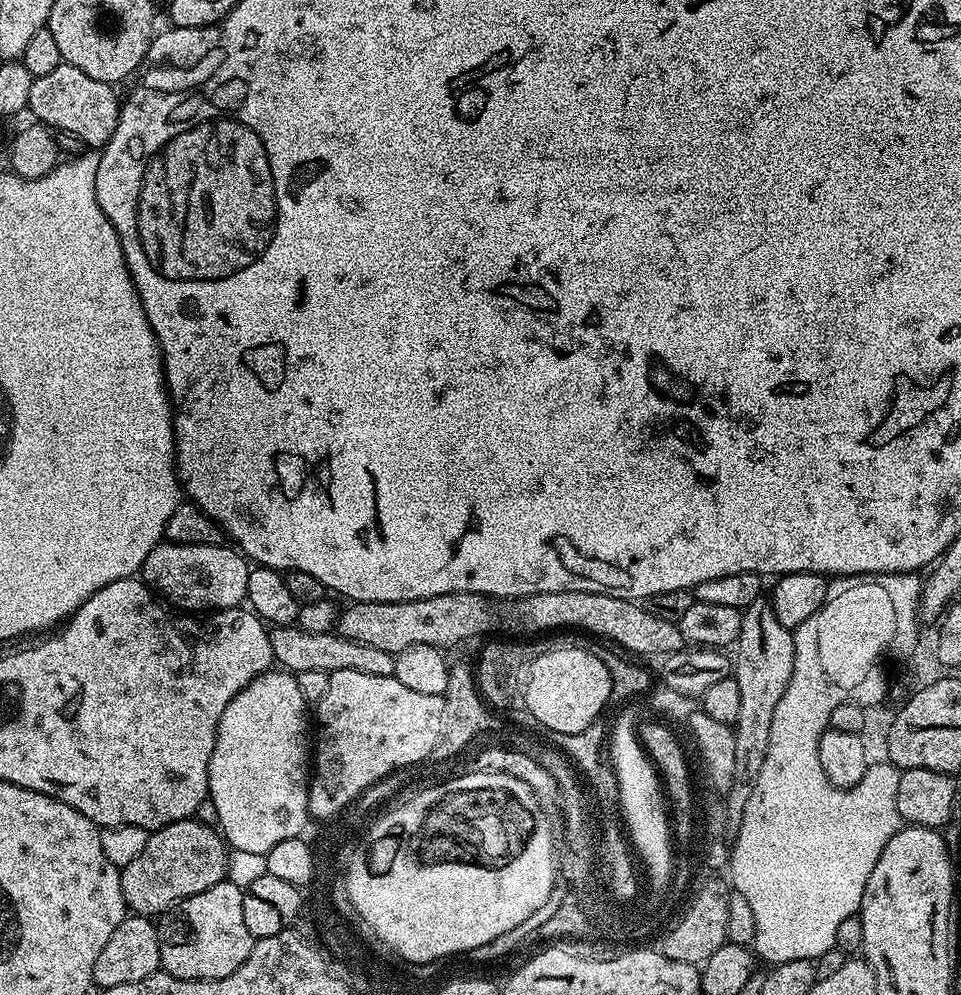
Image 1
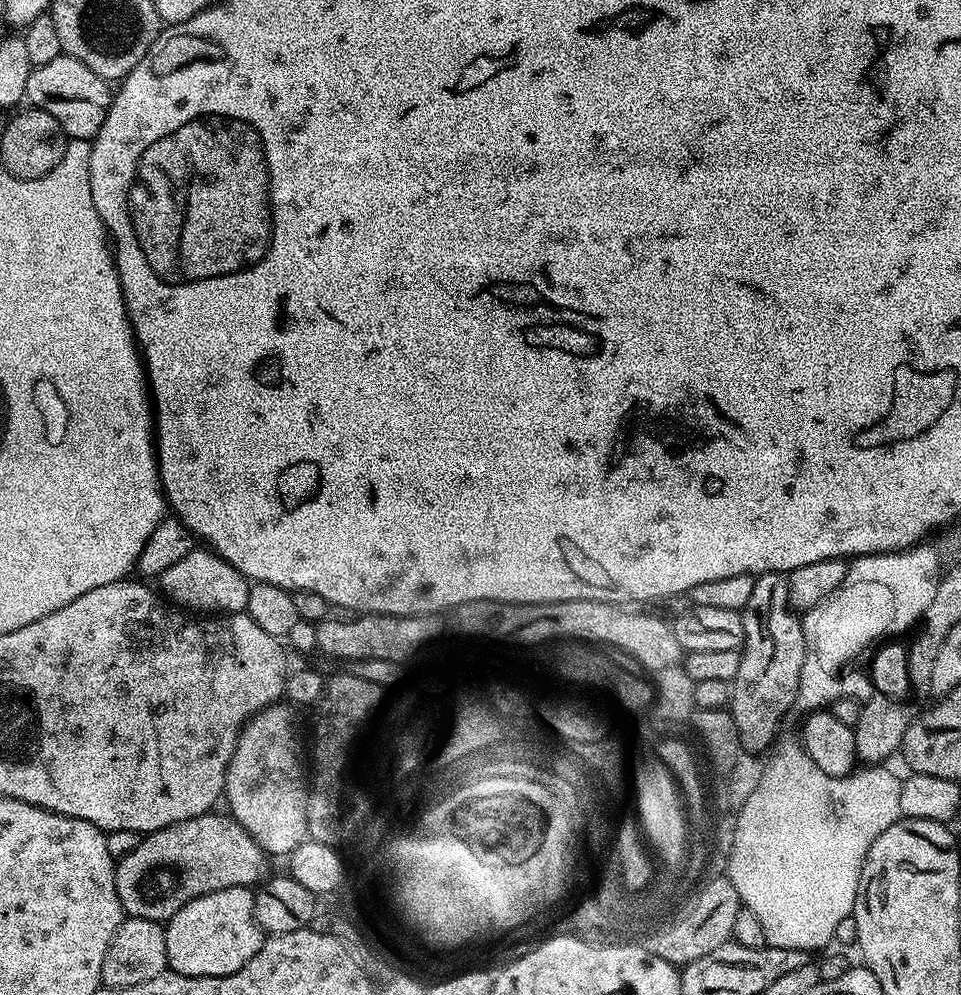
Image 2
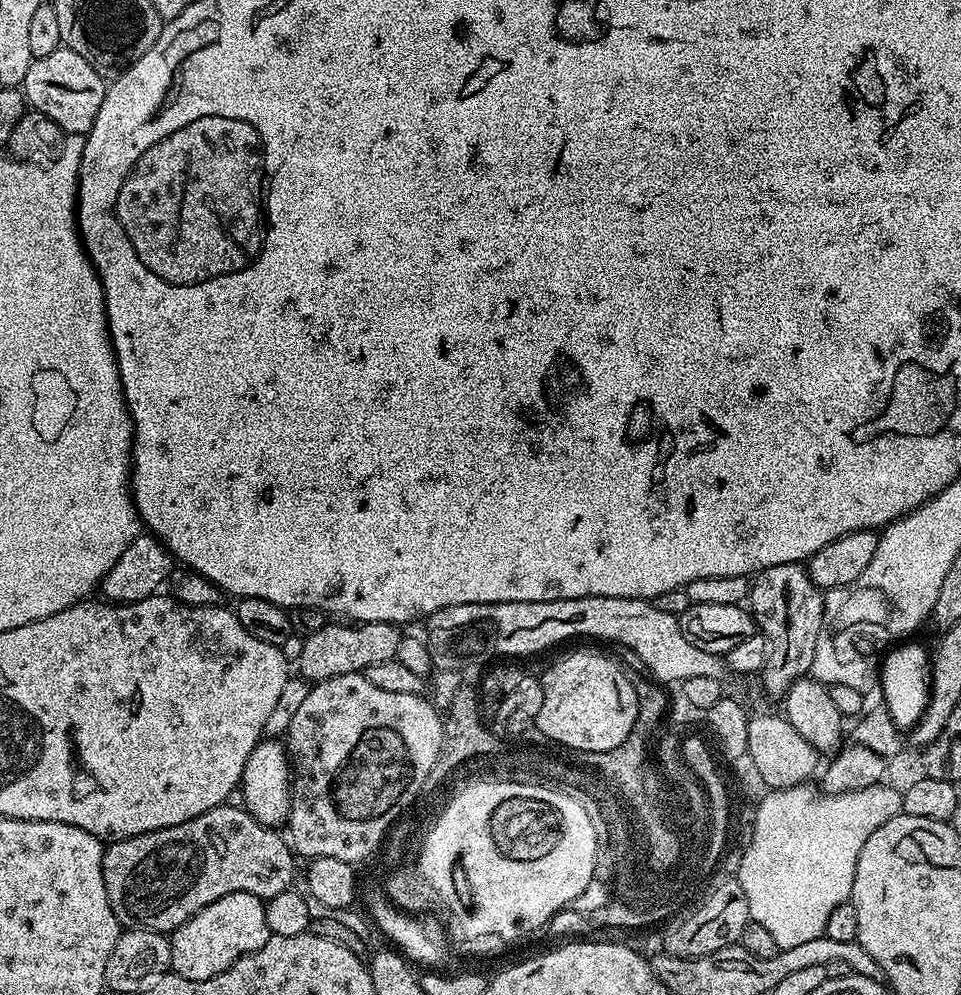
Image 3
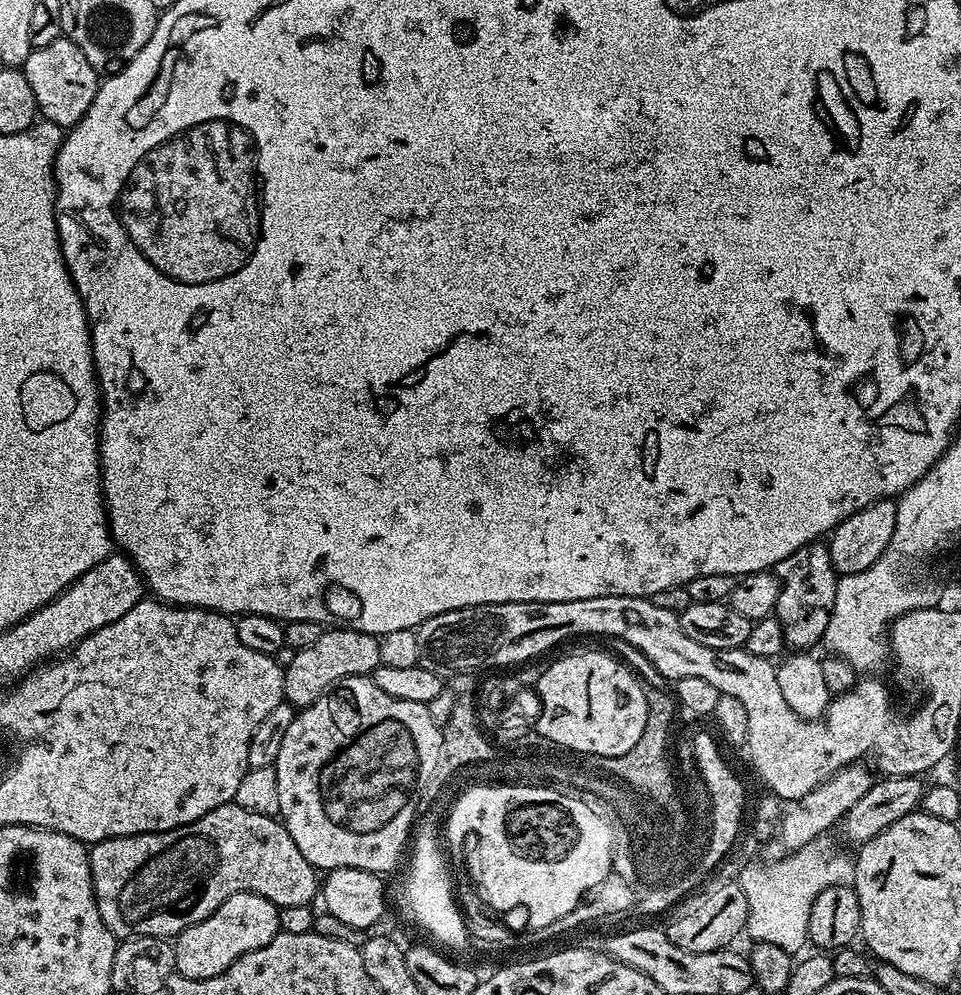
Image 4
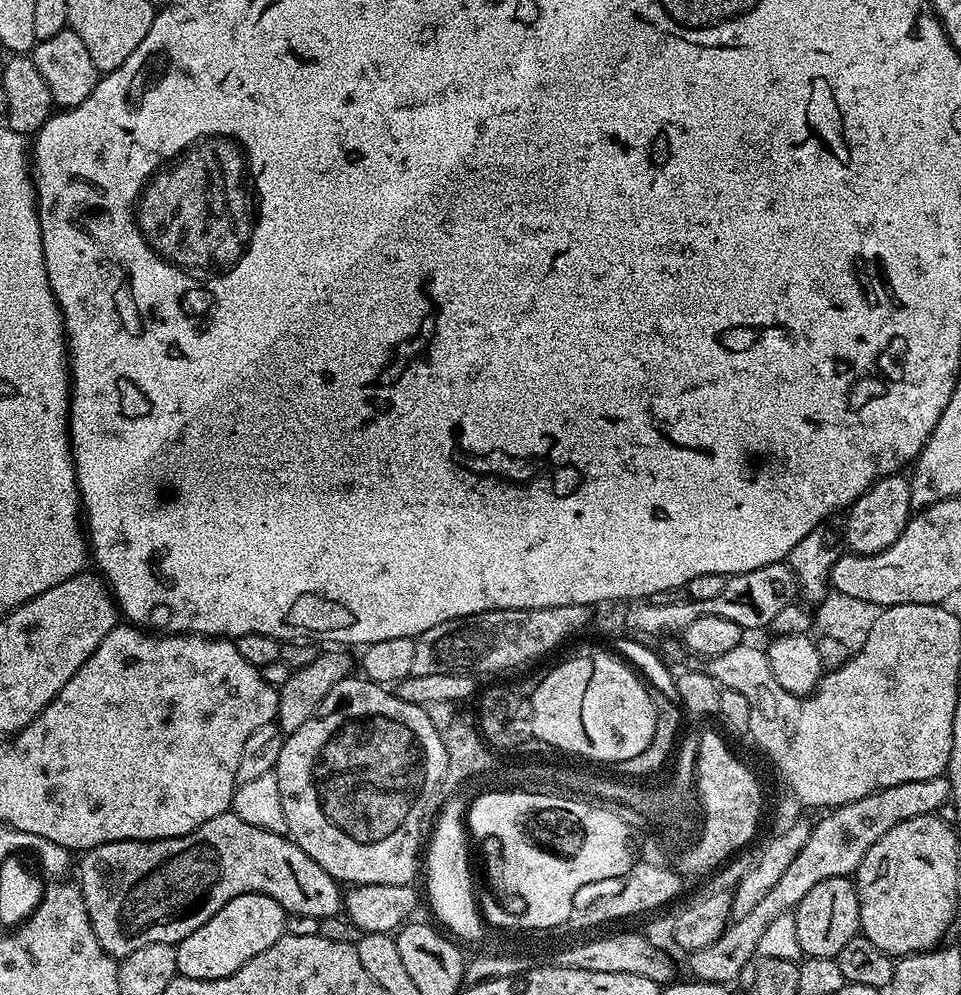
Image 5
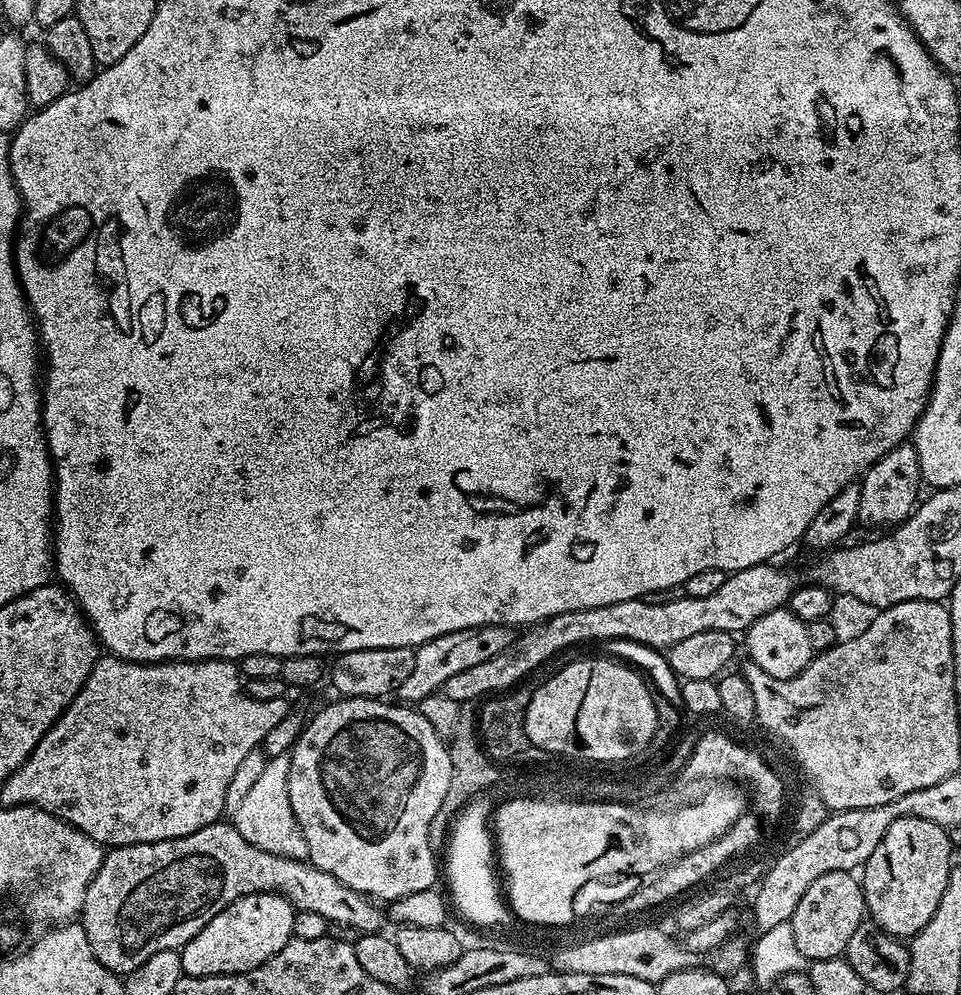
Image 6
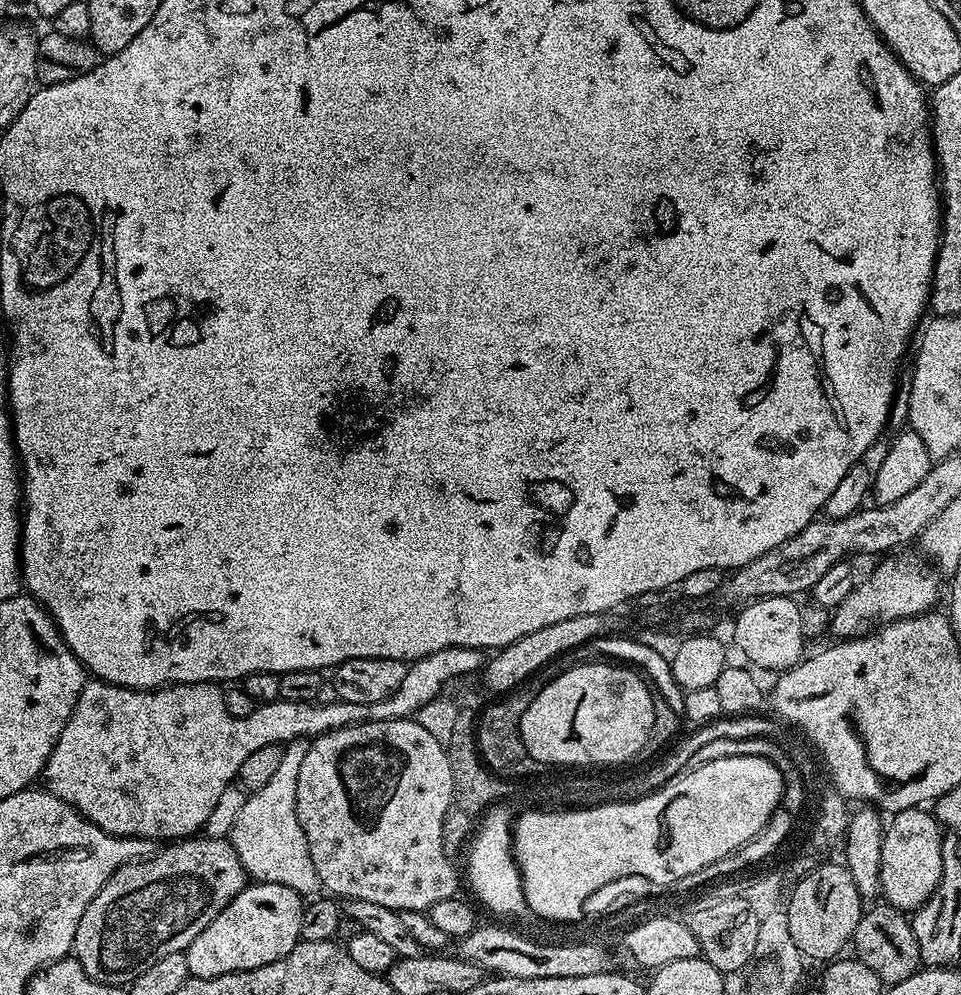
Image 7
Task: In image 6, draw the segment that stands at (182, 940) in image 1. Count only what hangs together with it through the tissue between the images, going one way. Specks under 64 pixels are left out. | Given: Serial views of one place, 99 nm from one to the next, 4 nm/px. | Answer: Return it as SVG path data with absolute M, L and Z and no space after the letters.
M255 892L243 896L227 904L222 911L190 942L179 949L182 958L182 970L186 976L233 976L239 972L249 972L262 962L266 962L274 954L286 946L286 942L293 939L294 918L297 909L293 908L285 896L276 892Z

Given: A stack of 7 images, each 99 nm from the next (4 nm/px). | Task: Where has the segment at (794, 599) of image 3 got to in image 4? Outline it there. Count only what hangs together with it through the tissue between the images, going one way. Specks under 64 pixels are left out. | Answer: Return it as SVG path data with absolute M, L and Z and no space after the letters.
M813 542L794 550L790 558L782 558L776 564L774 575L780 583L774 617L781 624L785 645L792 650L815 649L815 644L819 645L826 634L836 597L838 573L832 568L827 543Z

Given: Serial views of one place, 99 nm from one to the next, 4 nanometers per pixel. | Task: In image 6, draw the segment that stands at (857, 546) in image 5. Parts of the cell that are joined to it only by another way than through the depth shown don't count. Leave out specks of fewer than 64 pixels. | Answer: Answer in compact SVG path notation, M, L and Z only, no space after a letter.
M908 442L894 446L894 450L890 450L885 456L878 458L878 462L870 465L859 481L859 486L858 514L861 525L903 524L912 515L918 503L918 497L921 495L920 488L922 489L920 463L915 447Z

